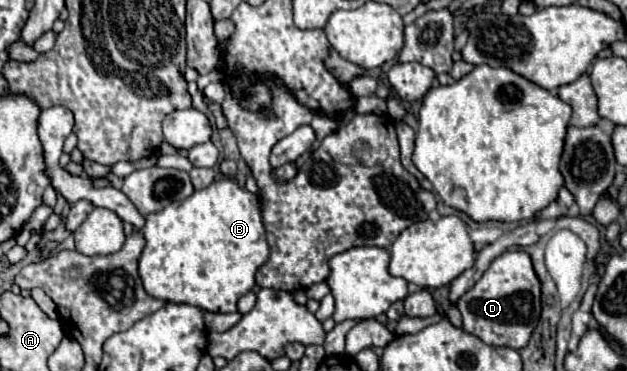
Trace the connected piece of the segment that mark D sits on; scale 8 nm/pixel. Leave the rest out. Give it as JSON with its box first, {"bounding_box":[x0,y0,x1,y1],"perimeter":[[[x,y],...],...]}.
{"bounding_box":[456,250,542,350],"perimeter":[[[506,250],[488,266],[476,286],[456,300],[456,306],[464,320],[462,328],[468,334],[478,336],[492,346],[510,346],[514,350],[524,348],[542,310],[540,282],[534,274],[530,256],[524,250]]]}

